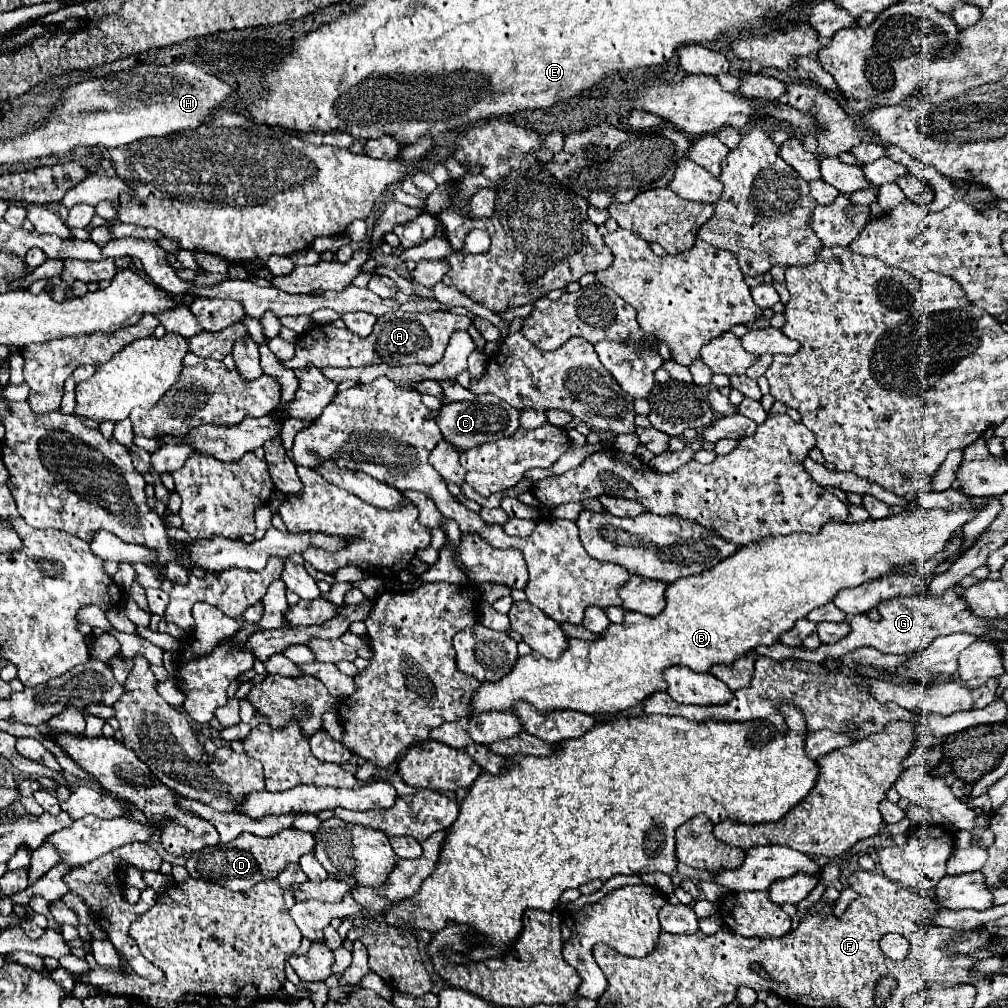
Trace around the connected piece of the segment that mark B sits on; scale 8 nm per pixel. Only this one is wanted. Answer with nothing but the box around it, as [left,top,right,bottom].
[470,506,976,716]

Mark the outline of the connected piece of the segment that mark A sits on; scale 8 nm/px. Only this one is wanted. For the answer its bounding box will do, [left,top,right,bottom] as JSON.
[284,312,472,368]

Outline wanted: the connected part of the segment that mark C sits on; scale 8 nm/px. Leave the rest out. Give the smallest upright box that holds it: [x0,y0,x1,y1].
[436,394,520,452]

